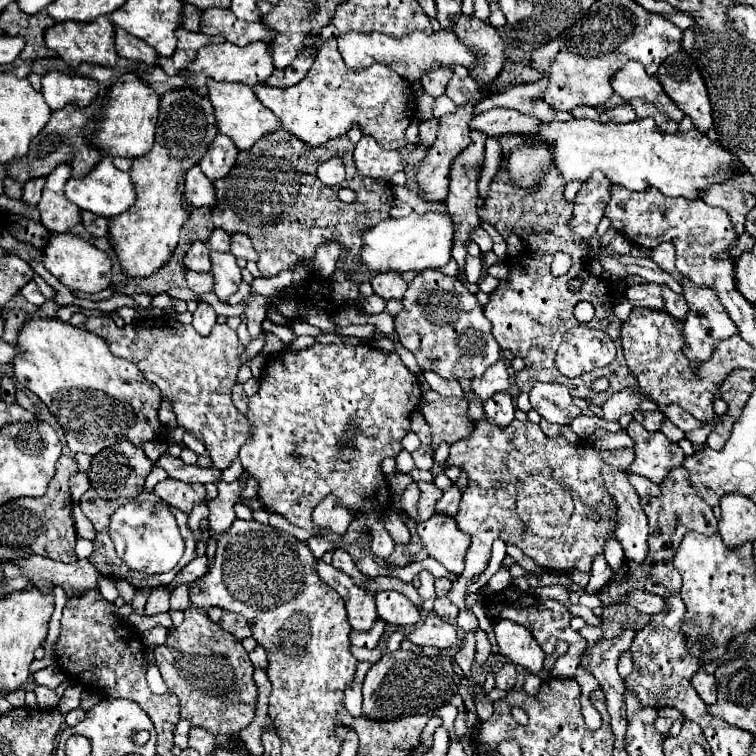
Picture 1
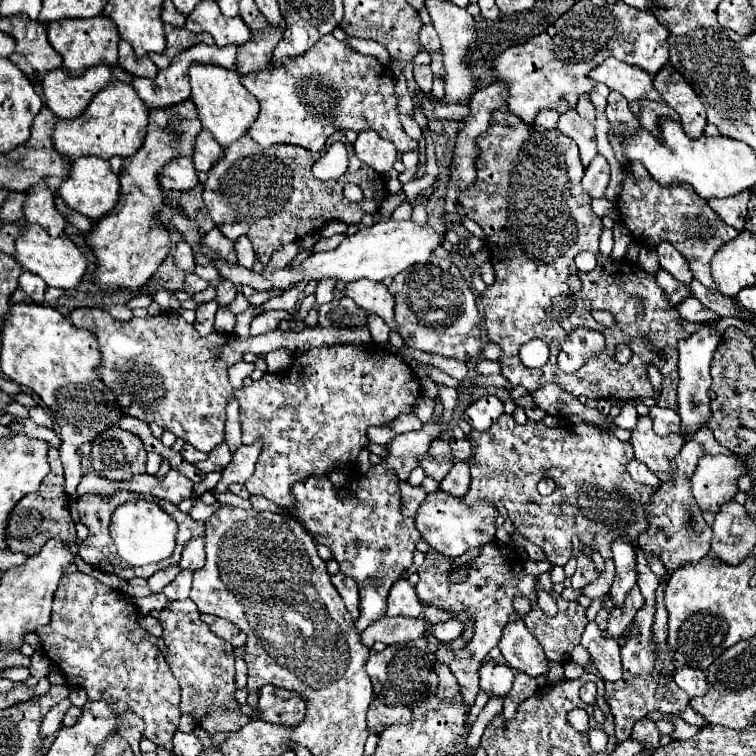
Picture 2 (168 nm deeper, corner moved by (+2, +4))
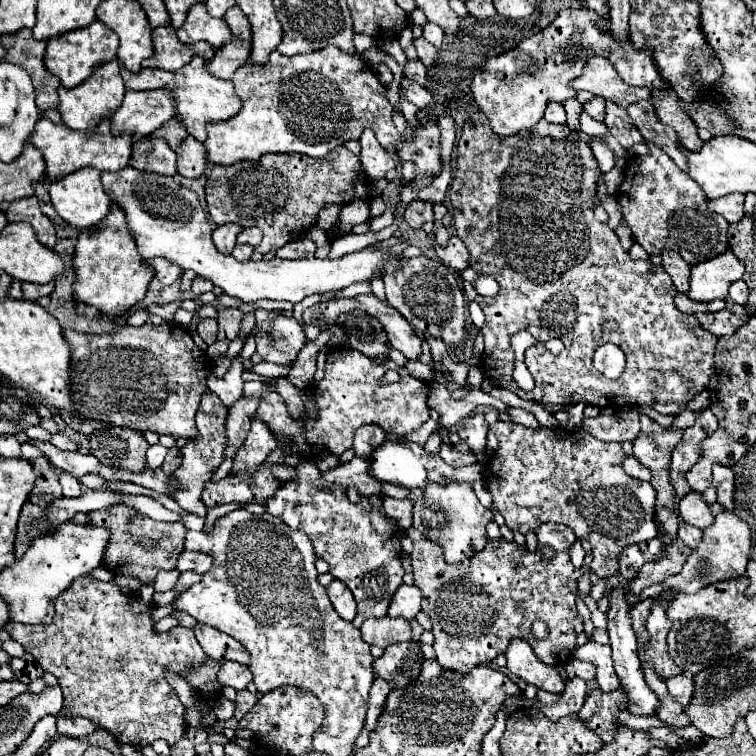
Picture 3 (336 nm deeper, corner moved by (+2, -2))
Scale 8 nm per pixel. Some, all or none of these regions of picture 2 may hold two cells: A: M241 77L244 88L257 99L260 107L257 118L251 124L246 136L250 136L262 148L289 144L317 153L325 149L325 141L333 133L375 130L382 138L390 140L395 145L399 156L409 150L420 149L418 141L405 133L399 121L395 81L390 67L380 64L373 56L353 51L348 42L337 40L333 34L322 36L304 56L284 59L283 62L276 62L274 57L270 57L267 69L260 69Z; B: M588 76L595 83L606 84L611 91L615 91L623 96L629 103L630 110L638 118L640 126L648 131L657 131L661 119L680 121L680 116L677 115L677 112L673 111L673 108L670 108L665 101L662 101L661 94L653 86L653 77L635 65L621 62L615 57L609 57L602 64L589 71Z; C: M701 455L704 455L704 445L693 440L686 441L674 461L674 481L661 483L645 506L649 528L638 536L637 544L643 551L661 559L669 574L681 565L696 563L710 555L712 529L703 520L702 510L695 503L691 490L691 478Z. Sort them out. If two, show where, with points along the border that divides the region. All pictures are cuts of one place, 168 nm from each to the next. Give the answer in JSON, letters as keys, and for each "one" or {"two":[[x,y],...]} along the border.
{"A":"one","B":{"two":[[662,101],[641,98],[629,103]]},"C":"one"}

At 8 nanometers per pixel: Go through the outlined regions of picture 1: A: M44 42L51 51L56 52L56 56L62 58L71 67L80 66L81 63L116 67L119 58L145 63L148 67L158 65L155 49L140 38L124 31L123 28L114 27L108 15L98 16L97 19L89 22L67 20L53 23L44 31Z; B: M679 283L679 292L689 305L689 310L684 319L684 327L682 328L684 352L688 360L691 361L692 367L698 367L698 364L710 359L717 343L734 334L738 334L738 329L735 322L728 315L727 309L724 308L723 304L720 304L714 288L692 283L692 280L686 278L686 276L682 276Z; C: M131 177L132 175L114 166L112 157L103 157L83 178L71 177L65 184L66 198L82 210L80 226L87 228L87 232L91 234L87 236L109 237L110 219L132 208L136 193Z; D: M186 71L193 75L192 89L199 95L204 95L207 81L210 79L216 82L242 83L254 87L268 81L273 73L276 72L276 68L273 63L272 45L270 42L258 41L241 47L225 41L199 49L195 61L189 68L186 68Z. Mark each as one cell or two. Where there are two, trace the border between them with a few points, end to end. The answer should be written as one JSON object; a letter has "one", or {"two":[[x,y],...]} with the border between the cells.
{"A":{"two":[[115,27],[114,46],[119,57]]},"B":"one","C":{"two":[[82,211],[92,211],[109,219]]},"D":"one"}

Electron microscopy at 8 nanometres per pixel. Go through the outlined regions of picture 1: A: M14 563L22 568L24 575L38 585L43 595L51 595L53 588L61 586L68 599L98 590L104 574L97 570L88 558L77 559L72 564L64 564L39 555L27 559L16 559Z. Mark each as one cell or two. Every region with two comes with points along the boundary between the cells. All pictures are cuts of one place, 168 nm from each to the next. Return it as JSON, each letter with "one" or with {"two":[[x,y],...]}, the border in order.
{"A":"one"}

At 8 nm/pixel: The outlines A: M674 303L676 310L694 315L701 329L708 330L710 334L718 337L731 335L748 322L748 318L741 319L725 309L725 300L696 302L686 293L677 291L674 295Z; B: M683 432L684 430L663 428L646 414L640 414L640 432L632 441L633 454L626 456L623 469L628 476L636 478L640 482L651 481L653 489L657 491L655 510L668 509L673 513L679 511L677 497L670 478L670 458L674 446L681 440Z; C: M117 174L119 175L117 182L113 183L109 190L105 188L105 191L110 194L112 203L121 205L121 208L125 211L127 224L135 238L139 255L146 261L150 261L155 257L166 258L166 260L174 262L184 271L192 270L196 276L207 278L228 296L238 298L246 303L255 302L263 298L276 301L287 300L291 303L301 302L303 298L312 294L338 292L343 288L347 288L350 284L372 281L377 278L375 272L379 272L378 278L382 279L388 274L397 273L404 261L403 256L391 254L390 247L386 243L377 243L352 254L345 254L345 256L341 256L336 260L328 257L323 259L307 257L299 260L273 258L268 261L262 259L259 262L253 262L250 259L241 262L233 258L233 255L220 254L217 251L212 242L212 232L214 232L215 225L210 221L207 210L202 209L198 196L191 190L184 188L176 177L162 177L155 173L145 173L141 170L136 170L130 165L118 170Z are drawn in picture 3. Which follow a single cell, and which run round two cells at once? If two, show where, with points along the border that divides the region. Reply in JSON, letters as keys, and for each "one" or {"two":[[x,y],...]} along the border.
{"A":{"two":[[724,309],[708,311],[693,314]]},"B":{"two":[[632,454],[649,471],[651,480]]},"C":"one"}

